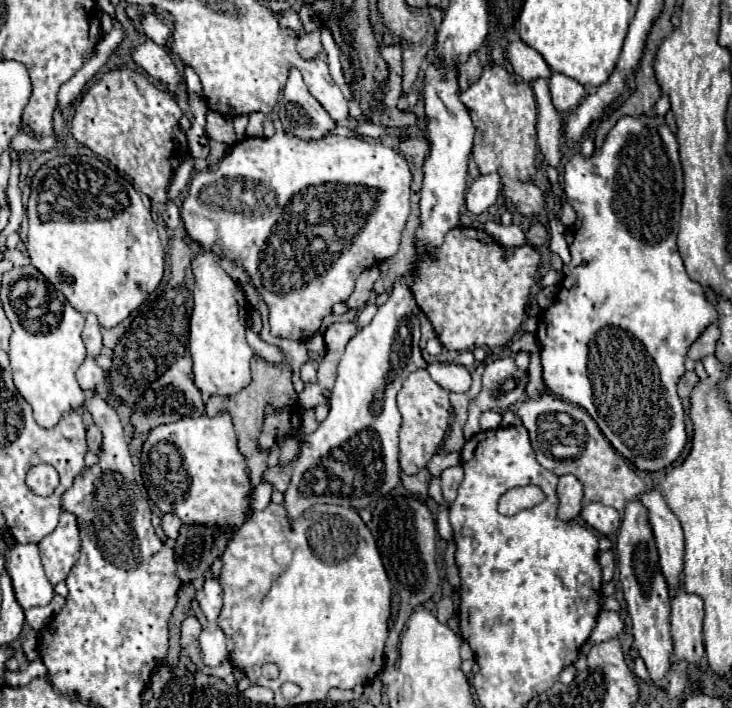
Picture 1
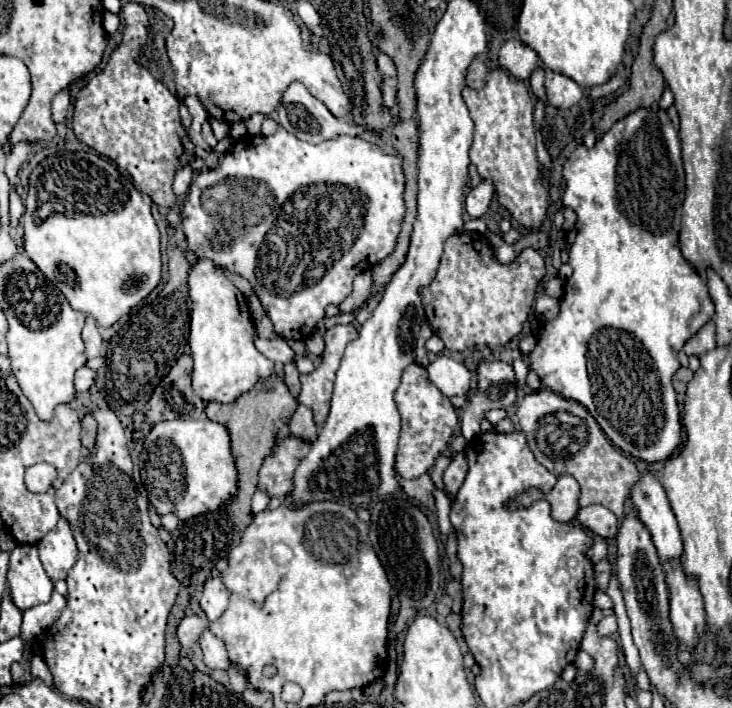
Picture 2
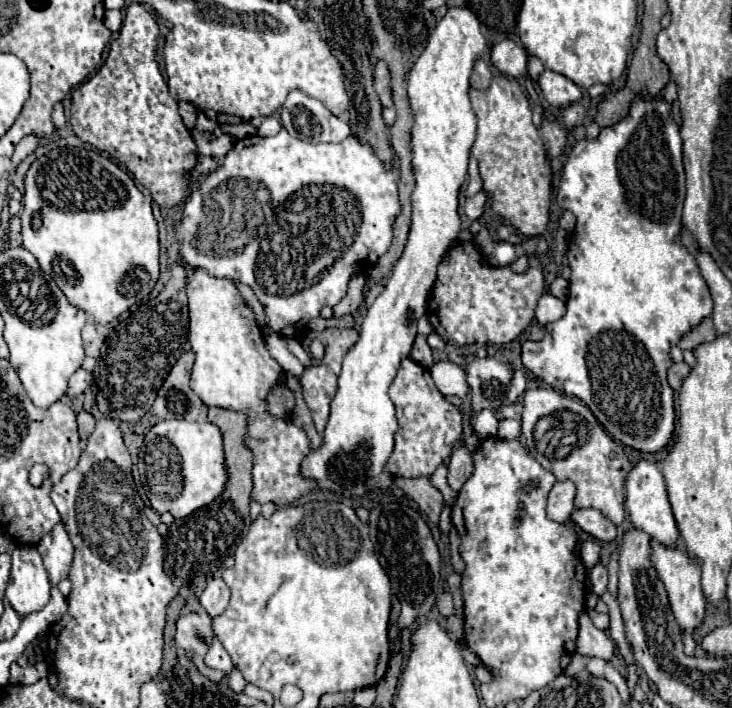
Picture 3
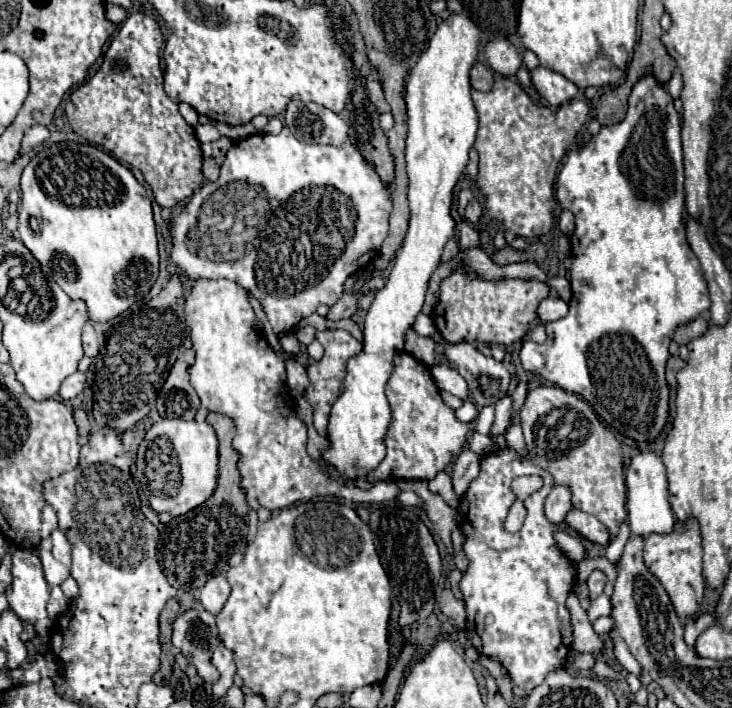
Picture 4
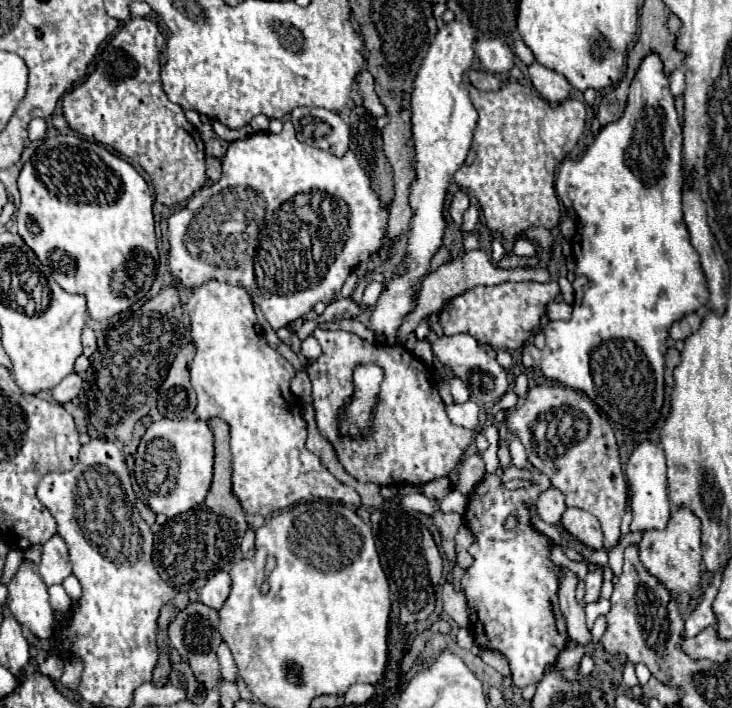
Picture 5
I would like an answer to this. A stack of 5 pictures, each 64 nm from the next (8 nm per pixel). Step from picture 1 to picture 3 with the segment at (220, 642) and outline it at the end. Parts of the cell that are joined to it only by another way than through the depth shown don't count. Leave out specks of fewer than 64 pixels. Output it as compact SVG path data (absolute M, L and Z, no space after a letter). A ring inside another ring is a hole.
M212 640L210 648L208 648L208 652L206 652L206 666L208 666L208 668L218 668L218 670L224 672L225 676L222 684L220 684L220 691L227 691L229 689L227 681L228 672L234 668L234 664L232 664L228 652L224 650L224 646L222 646L218 640Z

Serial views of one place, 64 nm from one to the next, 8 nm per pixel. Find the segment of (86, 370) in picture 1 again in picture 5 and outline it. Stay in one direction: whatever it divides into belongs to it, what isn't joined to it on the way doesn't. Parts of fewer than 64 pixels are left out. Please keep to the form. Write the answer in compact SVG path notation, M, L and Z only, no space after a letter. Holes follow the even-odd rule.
M72 372L70 376L66 376L66 378L52 390L52 398L54 398L56 402L60 402L60 404L66 404L66 402L70 402L72 398L78 396L80 388L82 388L82 378L80 378L76 372Z

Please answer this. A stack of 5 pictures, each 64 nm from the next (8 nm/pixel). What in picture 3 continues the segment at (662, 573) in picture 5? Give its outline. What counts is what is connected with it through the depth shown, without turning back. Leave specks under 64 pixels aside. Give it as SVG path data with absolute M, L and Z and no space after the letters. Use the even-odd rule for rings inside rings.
M652 540L652 548L654 548L652 560L654 560L654 566L658 570L660 580L666 586L672 614L674 614L676 622L680 624L682 634L692 634L696 628L702 626L704 606L706 606L706 600L702 596L702 588L700 588L700 564L696 560L690 560L682 548L670 548L668 550L660 544L656 544L654 540Z

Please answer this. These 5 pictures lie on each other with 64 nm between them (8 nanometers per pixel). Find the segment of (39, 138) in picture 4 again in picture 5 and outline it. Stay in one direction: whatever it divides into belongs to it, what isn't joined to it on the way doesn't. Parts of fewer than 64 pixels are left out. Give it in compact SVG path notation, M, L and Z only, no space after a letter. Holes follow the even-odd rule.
M32 120L32 124L28 126L28 140L40 140L46 136L46 122L44 120Z

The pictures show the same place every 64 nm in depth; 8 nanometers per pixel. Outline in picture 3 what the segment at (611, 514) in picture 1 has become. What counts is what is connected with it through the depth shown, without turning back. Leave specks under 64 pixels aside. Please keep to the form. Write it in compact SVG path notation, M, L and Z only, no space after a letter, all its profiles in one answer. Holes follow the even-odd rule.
M580 508L572 512L572 520L588 534L598 540L610 542L616 538L616 524L596 508Z

